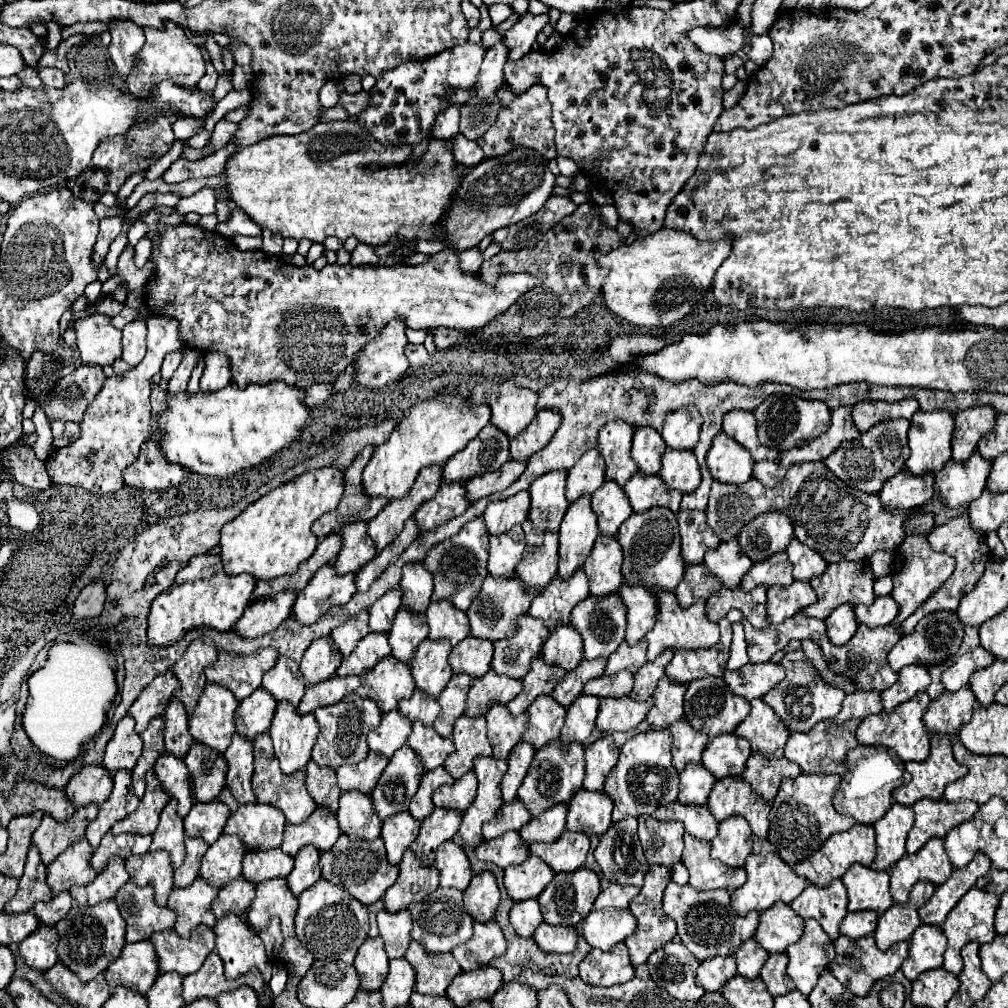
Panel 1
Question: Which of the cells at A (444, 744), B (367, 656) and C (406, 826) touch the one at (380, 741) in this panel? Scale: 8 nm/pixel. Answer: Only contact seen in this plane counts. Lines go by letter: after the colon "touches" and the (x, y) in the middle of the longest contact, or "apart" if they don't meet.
A: touches (410, 732)
B: apart
C: apart

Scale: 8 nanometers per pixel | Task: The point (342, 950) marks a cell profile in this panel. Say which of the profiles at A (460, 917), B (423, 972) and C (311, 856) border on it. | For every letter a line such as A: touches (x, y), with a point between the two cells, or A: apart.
A: apart
B: apart
C: touches (308, 887)

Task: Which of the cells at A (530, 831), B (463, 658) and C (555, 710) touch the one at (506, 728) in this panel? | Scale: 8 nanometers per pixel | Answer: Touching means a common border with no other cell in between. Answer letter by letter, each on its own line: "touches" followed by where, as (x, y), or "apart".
A: apart
B: apart
C: touches (527, 726)

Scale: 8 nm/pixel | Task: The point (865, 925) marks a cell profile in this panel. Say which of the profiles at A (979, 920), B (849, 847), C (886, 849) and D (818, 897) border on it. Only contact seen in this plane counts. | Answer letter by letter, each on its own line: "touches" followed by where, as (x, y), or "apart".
A: apart
B: apart
C: apart
D: touches (841, 922)

